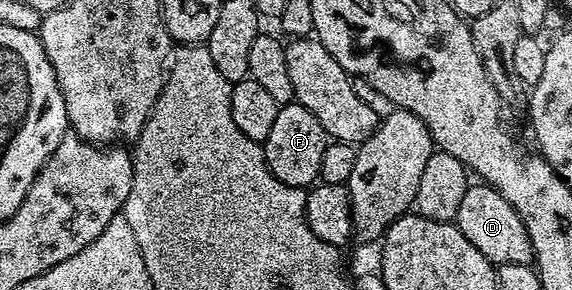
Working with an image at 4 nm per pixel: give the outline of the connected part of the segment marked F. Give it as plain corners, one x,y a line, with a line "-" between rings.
296,101
289,102
278,108
274,126
262,149
268,169
280,182
297,188
312,186
321,174
323,151
326,150
329,138
311,111

